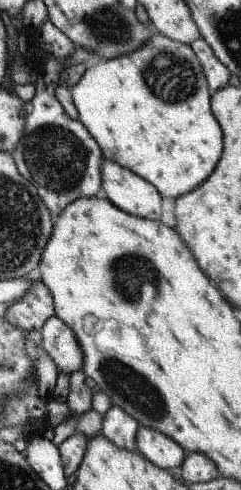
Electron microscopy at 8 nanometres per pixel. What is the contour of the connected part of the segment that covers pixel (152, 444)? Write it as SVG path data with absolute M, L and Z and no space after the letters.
M148 427L136 429L135 450L158 469L177 471L186 453L170 437Z

